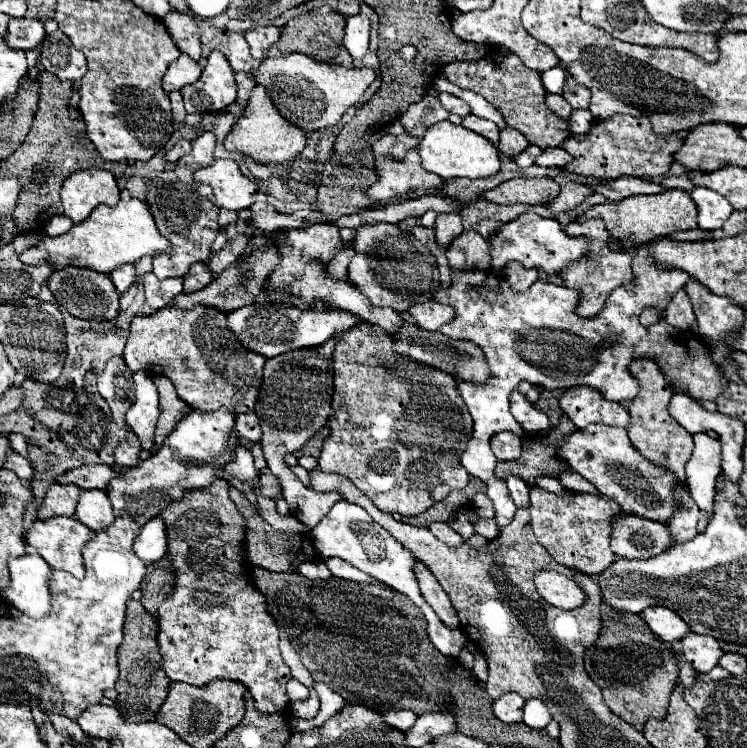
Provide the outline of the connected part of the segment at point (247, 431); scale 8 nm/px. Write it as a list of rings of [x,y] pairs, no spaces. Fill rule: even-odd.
[[[252,411],[250,413],[242,413],[242,415],[236,417],[236,429],[238,429],[240,437],[244,437],[246,441],[252,441],[252,443],[258,443],[260,437],[262,437],[258,417]]]

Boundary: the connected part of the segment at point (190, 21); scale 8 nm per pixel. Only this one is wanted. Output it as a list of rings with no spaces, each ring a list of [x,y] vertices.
[[[172,9],[162,21],[168,27],[176,47],[182,53],[188,53],[194,61],[200,61],[200,57],[202,57],[202,53],[200,53],[200,27],[196,25],[194,17]]]

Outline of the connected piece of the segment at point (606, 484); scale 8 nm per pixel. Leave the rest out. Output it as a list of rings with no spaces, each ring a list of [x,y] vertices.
[[[588,425],[582,431],[574,431],[562,443],[558,443],[556,457],[566,461],[576,473],[588,479],[602,495],[608,495],[620,503],[626,511],[634,515],[646,517],[652,521],[666,523],[676,511],[676,503],[672,503],[672,491],[676,483],[672,483],[668,471],[660,471],[660,467],[648,463],[634,447],[628,443],[626,429],[608,427],[608,425]]]

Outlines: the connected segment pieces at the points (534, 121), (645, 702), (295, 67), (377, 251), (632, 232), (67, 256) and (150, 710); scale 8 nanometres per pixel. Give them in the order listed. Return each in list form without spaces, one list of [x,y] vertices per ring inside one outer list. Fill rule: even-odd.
[[[492,45],[488,49],[488,57],[476,59],[476,61],[454,61],[442,67],[442,75],[452,81],[458,87],[472,89],[480,93],[490,105],[494,105],[508,127],[520,129],[520,133],[530,139],[532,145],[546,149],[546,147],[558,147],[568,137],[568,121],[564,121],[558,115],[552,115],[552,111],[546,107],[546,91],[540,79],[540,73],[534,69],[528,69],[520,57],[514,53],[502,53],[502,47]]]
[[[604,601],[600,613],[602,629],[594,645],[584,653],[584,669],[602,689],[606,705],[620,719],[642,731],[648,717],[660,719],[668,713],[668,699],[678,679],[676,657],[666,649],[664,641],[648,631],[640,615],[616,611]]]
[[[290,53],[278,59],[260,61],[254,71],[254,81],[264,85],[278,111],[296,127],[310,133],[336,125],[348,107],[352,107],[362,93],[372,85],[376,73],[368,67],[342,67],[332,63],[320,63],[304,53]]]
[[[364,223],[364,225],[356,227],[354,233],[356,235],[354,235],[354,241],[350,241],[350,247],[356,251],[356,255],[348,263],[348,279],[374,305],[390,307],[394,311],[406,311],[412,303],[422,303],[424,299],[430,299],[432,297],[430,293],[440,287],[438,269],[436,269],[434,261],[428,261],[428,259],[432,259],[428,247],[424,243],[420,243],[410,231],[404,231],[398,225],[390,225],[390,223]],[[404,267],[414,267],[416,273],[406,273],[406,275],[416,275],[416,277],[410,277],[408,281],[404,281],[404,275],[402,275],[402,279],[400,279],[400,269],[404,269]]]
[[[668,189],[658,195],[646,195],[646,197],[626,197],[622,201],[606,201],[602,205],[594,205],[588,209],[580,219],[602,219],[610,239],[618,243],[620,251],[626,249],[638,249],[640,245],[654,241],[658,237],[666,237],[672,231],[686,231],[696,229],[696,205],[692,203],[690,195],[678,189]]]
[[[126,197],[120,199],[114,207],[98,205],[86,221],[72,225],[70,231],[58,237],[48,237],[46,233],[42,233],[42,239],[34,247],[24,251],[20,255],[20,261],[28,265],[50,263],[54,269],[64,269],[72,265],[96,273],[110,273],[124,263],[134,263],[144,255],[154,257],[156,253],[166,249],[168,249],[168,241],[158,233],[152,213],[148,211],[148,205],[140,199]]]
[[[130,599],[126,603],[126,623],[124,623],[124,641],[118,647],[118,681],[116,681],[116,709],[126,721],[156,721],[156,715],[168,695],[170,679],[160,671],[160,653],[156,643],[158,623],[152,619],[140,601]]]

